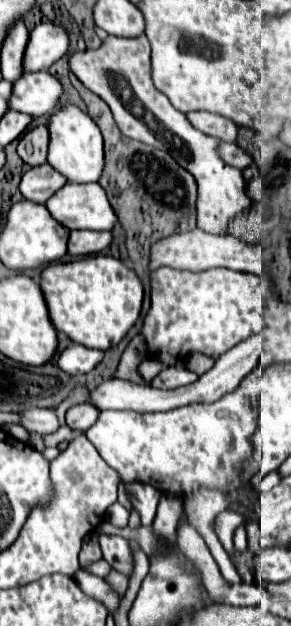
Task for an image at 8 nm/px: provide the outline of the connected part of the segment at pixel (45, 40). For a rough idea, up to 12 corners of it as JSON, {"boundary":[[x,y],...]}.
{"boundary":[[56,23],[30,31],[24,71],[44,71],[68,53]]}

